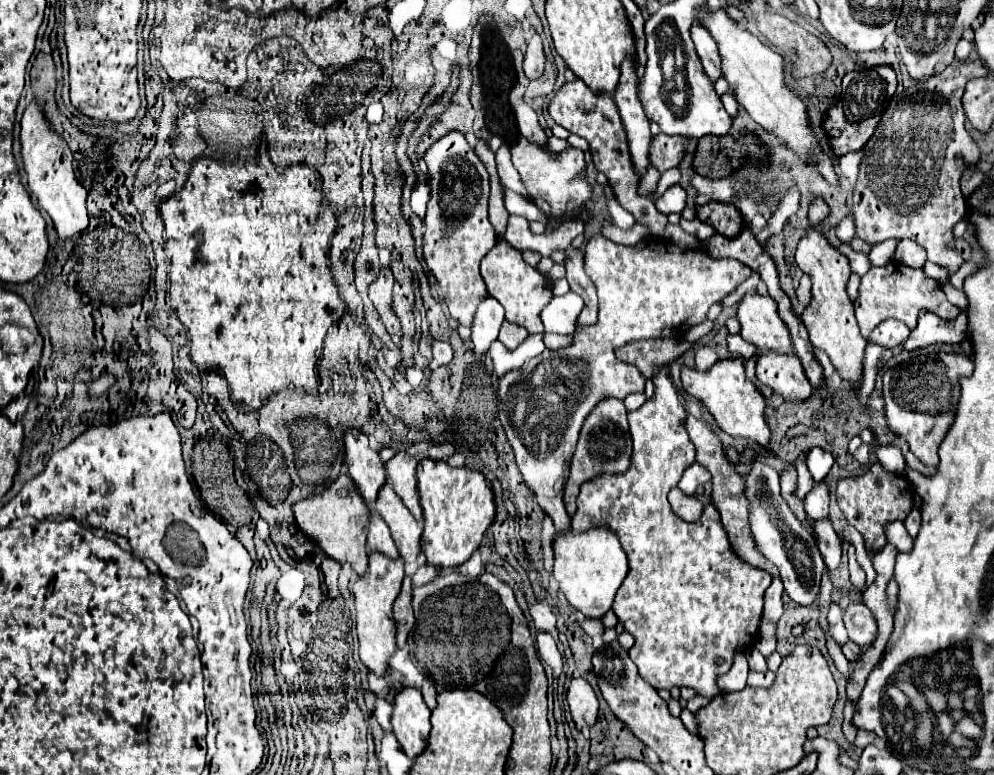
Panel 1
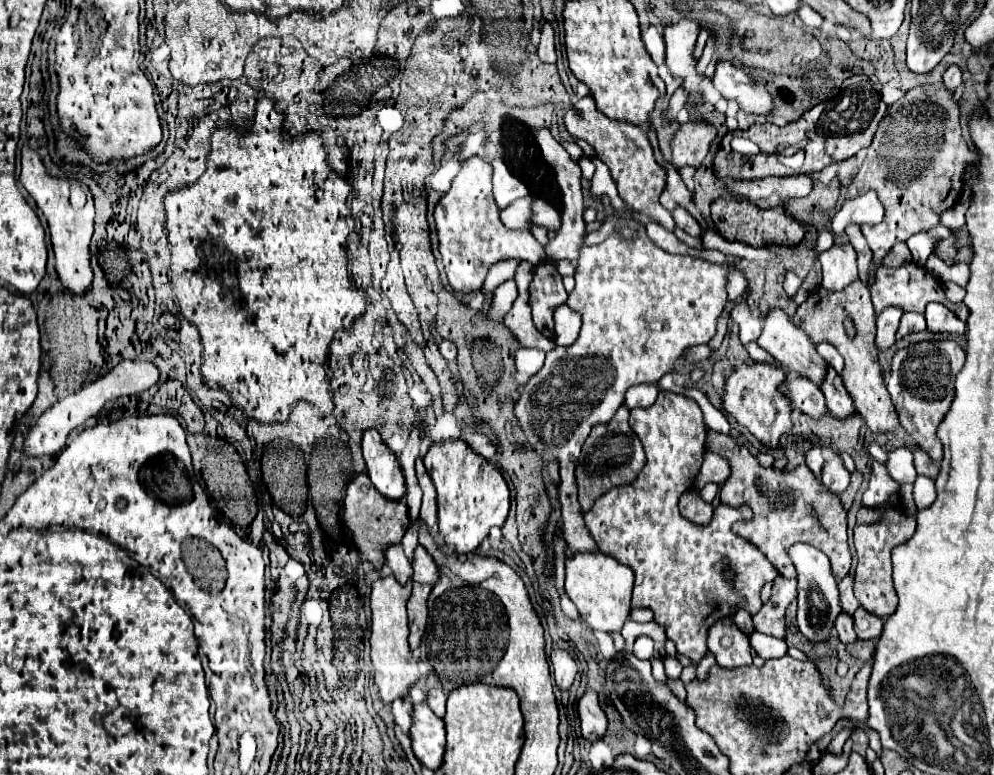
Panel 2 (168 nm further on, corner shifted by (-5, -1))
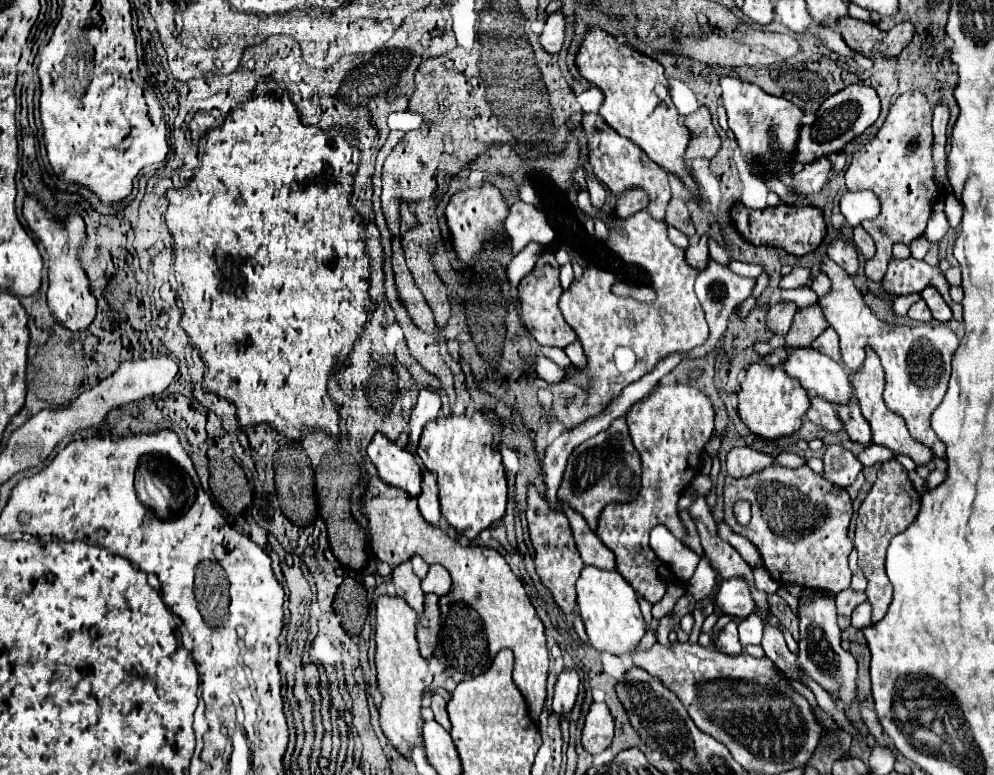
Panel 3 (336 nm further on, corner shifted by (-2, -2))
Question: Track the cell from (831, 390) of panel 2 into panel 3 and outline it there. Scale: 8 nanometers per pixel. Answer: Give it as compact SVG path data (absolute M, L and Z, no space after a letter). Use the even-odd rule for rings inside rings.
M849 404L849 406L835 406L835 410L839 412L839 418L843 420L843 426L849 434L849 438L861 446L869 446L871 444L871 428L867 424L867 420L863 418L861 410L857 404Z

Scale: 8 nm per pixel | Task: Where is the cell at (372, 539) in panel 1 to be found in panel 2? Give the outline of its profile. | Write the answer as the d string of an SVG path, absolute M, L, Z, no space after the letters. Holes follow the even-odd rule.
M388 545L388 549L384 551L386 557L386 565L392 569L394 577L406 585L406 581L412 577L412 567L410 567L410 559L404 555L400 545Z

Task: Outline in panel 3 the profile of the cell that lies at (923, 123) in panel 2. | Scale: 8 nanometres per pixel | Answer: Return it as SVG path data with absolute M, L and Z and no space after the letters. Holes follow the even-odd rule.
M921 92L901 94L889 110L887 120L879 128L877 136L853 152L853 160L845 172L849 190L871 190L881 202L881 214L875 220L865 220L861 226L871 234L877 246L877 254L867 260L865 274L873 282L881 282L891 260L891 246L895 242L913 242L923 236L927 220L933 212L931 198L941 194L941 188L933 180L933 158L931 158L931 118L933 110ZM911 140L917 140L917 148L907 154ZM883 228L885 232L879 232Z

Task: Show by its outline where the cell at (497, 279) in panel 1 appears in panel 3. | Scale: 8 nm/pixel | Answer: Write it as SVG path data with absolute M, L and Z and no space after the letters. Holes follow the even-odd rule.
M545 252L535 268L523 276L523 280L517 286L519 290L519 316L523 326L527 328L527 332L531 334L531 338L539 344L539 346L557 346L557 348L567 348L569 344L577 342L577 334L573 332L573 328L563 320L561 312L559 312L559 296L563 294L563 288L559 284L559 264L553 256L553 252Z

